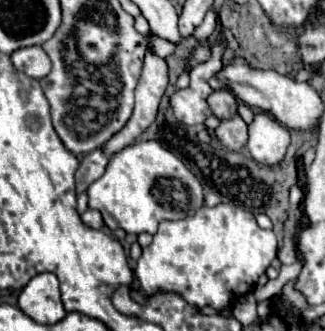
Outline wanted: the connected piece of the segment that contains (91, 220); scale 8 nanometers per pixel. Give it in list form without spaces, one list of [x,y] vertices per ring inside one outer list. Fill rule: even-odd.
[[[88,209],[84,215],[82,215],[82,223],[86,227],[92,227],[92,229],[102,229],[102,217],[98,211],[94,209]]]

